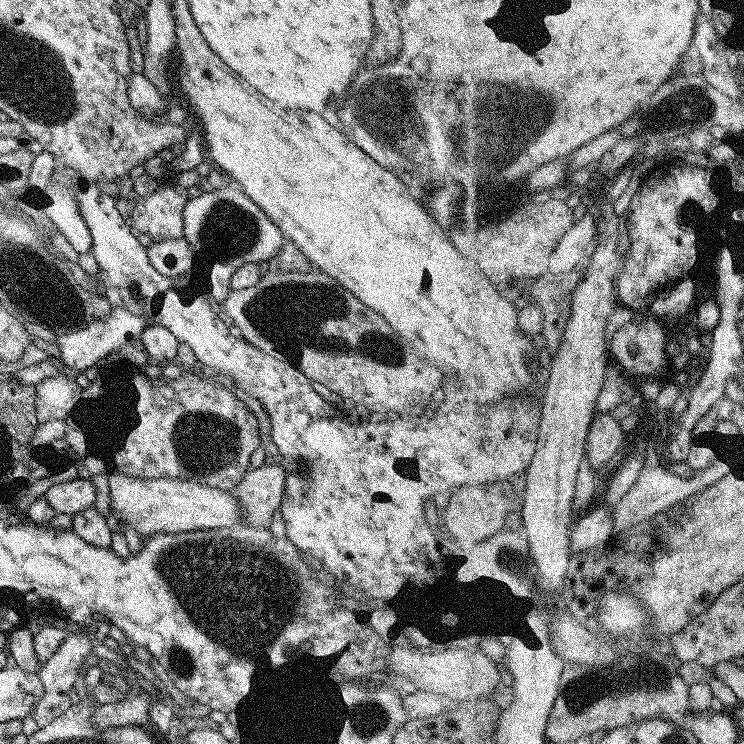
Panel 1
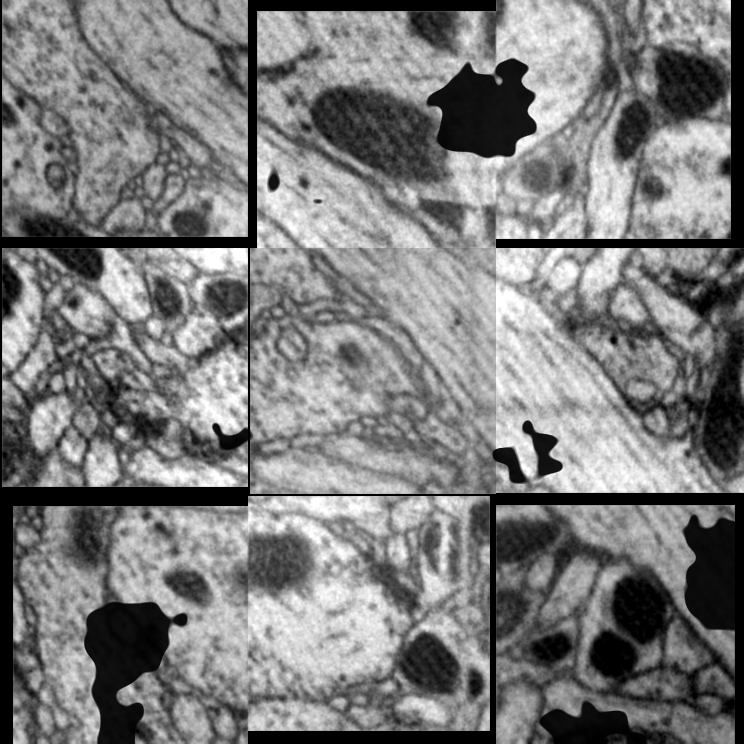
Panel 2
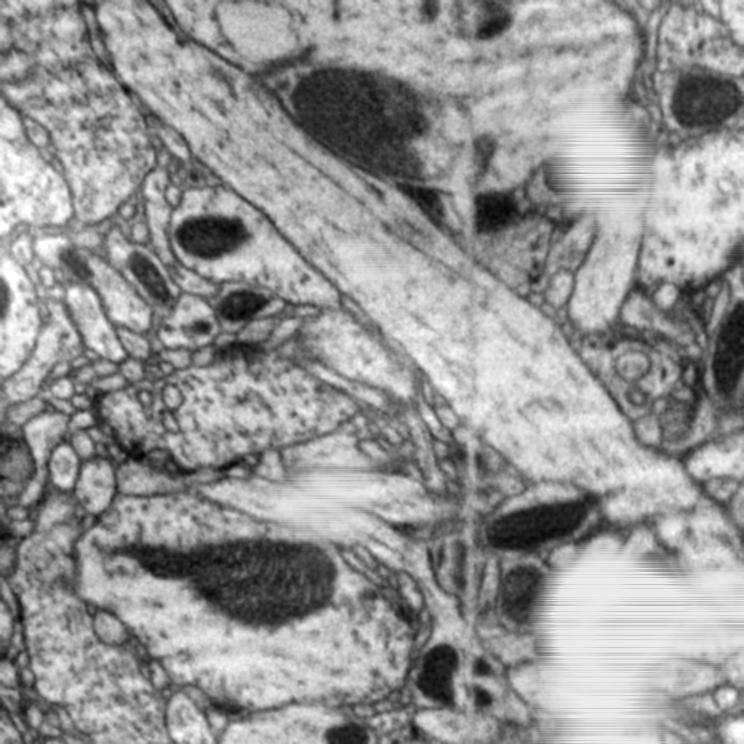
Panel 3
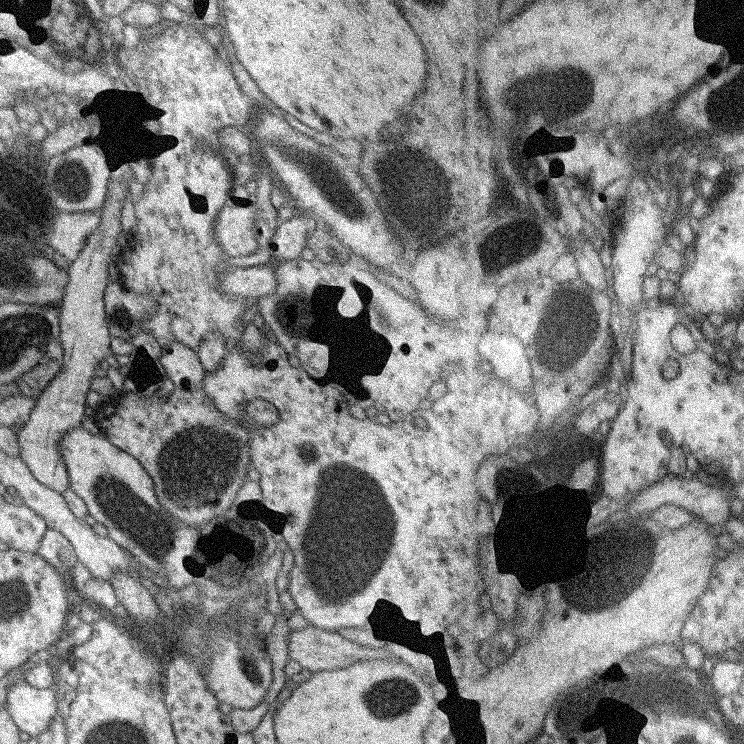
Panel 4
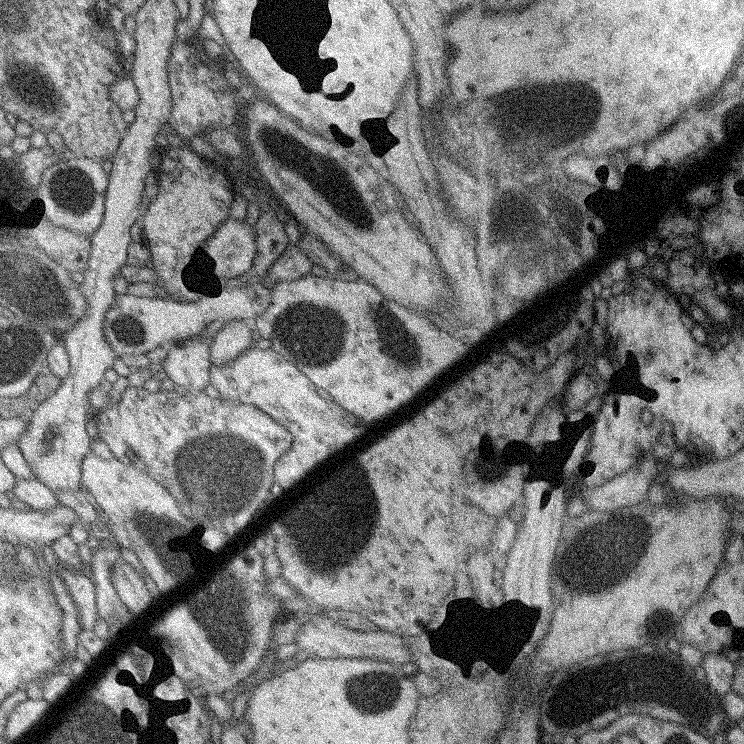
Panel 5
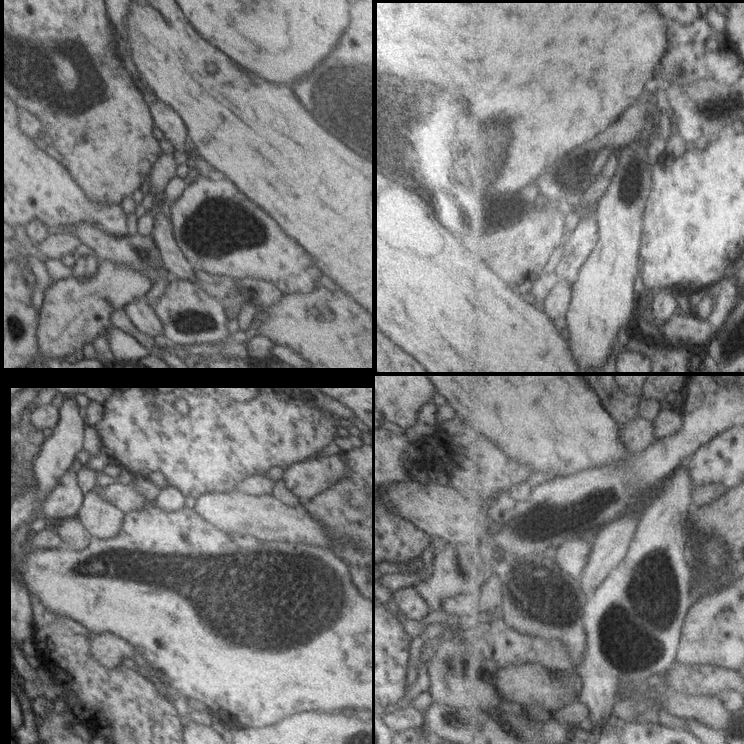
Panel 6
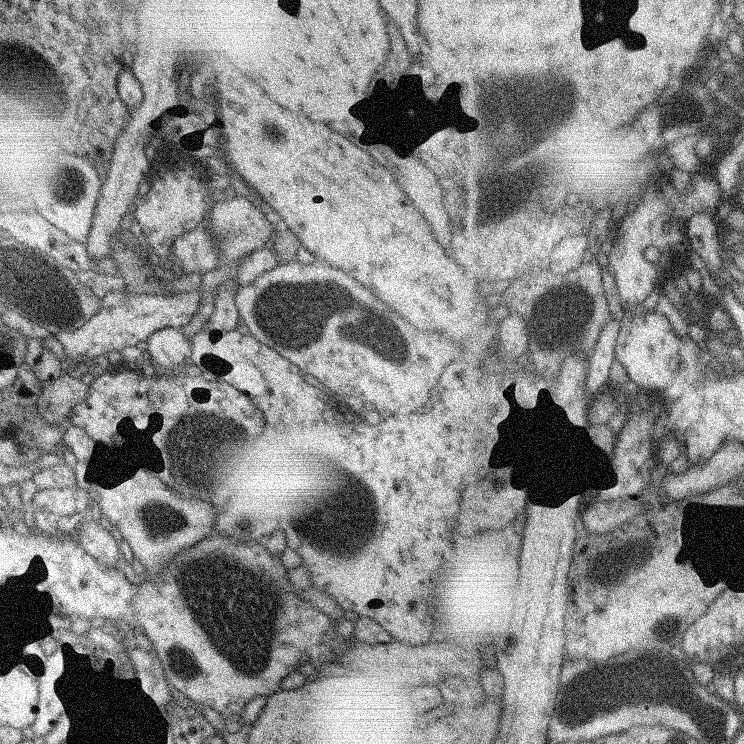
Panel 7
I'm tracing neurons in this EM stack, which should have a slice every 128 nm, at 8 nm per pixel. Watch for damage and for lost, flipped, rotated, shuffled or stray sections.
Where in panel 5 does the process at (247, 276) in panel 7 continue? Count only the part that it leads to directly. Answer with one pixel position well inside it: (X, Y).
(295, 264)

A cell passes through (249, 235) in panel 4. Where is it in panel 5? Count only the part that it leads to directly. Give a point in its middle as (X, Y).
(230, 253)

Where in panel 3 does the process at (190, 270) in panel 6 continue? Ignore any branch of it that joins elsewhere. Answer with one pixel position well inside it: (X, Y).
(157, 209)

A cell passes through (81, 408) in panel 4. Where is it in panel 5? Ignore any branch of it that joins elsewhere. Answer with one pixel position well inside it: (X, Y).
(57, 439)

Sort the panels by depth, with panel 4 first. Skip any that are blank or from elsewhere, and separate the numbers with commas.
4, 5, 7, 1, 6, 3, 2

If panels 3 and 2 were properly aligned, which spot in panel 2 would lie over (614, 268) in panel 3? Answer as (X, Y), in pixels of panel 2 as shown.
(614, 264)

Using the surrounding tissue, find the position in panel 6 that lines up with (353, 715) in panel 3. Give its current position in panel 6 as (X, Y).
(363, 730)

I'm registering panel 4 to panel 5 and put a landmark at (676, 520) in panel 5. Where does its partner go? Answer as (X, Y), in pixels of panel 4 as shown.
(687, 532)

